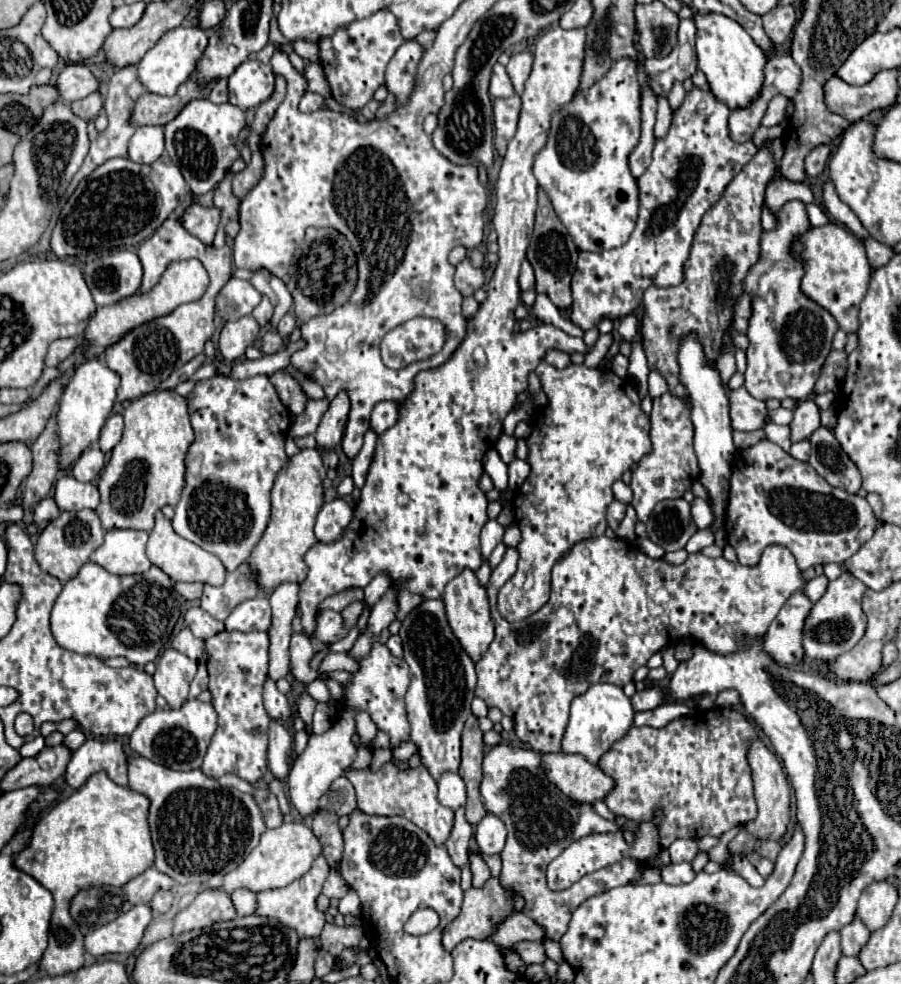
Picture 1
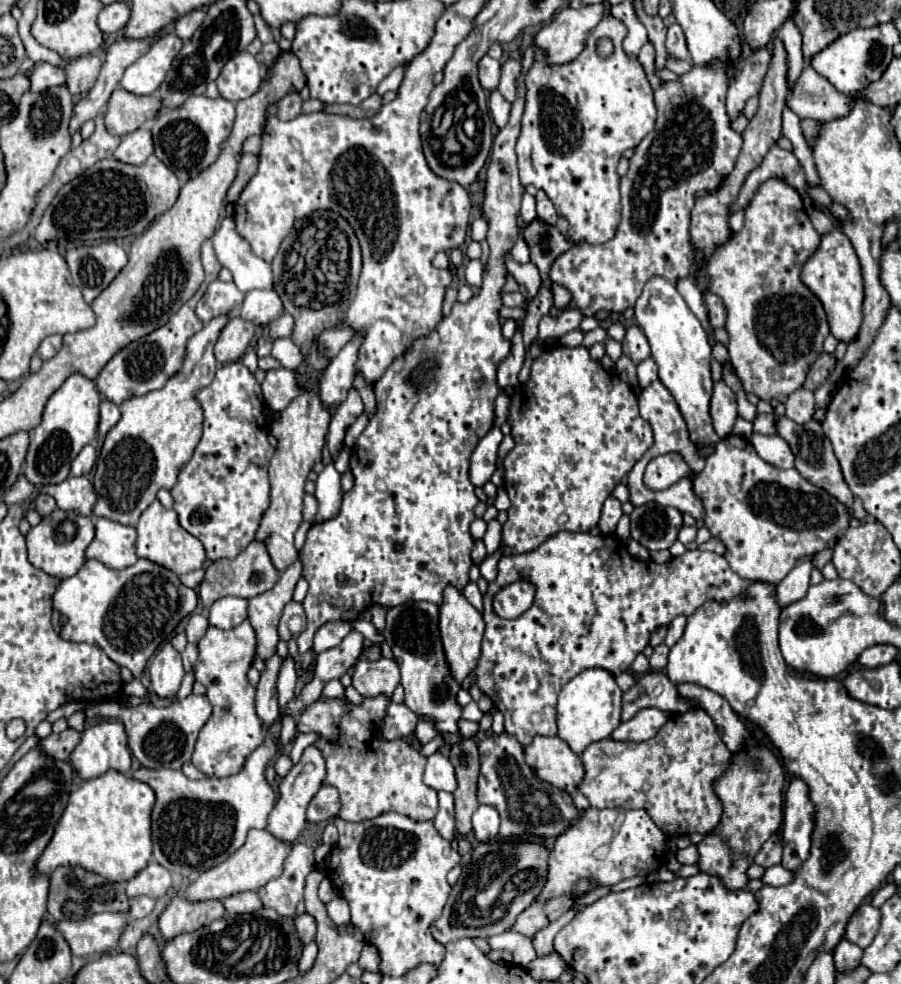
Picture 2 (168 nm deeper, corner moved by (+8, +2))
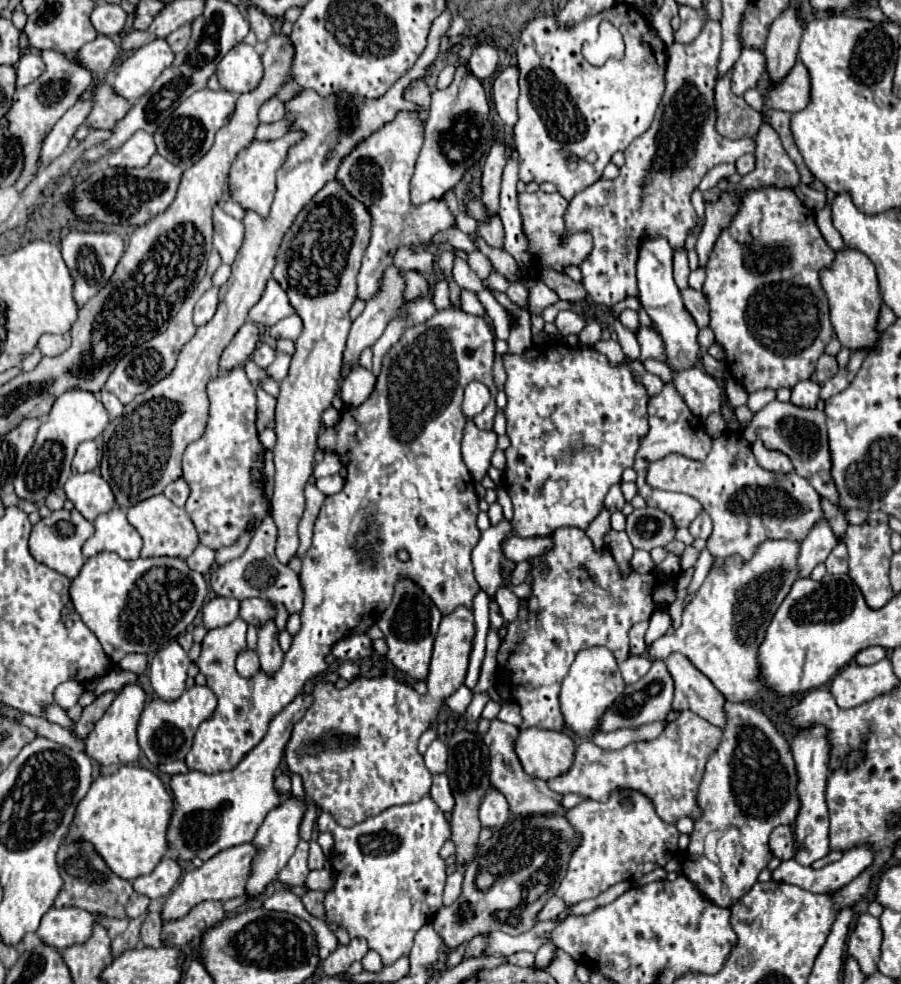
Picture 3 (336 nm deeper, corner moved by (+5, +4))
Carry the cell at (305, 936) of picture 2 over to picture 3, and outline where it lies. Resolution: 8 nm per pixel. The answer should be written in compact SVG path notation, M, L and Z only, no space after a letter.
M308 890L308 892L304 894L304 898L302 898L306 910L308 910L312 916L316 916L316 918L322 918L322 912L324 912L322 900L324 900L324 892L322 892L322 890Z

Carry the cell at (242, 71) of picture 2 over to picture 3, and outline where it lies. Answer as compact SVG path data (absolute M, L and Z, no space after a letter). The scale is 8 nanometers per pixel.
M244 42L236 44L216 66L216 76L220 86L234 94L256 88L258 80L262 80L262 62L254 46Z

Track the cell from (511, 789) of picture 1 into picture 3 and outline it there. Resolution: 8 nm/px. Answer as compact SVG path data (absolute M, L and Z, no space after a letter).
M498 718L490 722L488 732L484 734L484 744L490 750L490 782L494 784L494 788L498 788L506 796L512 814L518 814L518 816L554 814L560 810L562 796L558 792L550 792L544 780L526 776L526 772L522 772L522 766L518 764L518 756L514 756L514 736L518 736L518 732L520 730L516 726L506 724Z

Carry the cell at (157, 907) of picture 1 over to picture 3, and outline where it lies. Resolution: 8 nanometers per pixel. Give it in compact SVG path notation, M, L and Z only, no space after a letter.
M132 894L128 904L126 904L126 916L128 918L136 918L136 916L142 916L146 910L148 910L148 904L150 904L150 898L148 896L142 896L142 894Z

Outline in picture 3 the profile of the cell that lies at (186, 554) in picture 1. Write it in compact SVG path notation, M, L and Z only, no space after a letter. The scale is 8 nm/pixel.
M164 494L150 496L126 510L128 522L138 530L138 534L144 540L142 546L142 558L150 556L176 556L176 558L188 558L190 552L200 544L198 542L198 532L190 520L190 516L178 508L172 500L168 500Z

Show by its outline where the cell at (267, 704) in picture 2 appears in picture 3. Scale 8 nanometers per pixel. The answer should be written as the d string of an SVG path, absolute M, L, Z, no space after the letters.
M268 620L266 624L258 626L256 652L260 656L260 666L264 672L274 674L282 666L284 652L278 646L278 628L276 628L274 620Z

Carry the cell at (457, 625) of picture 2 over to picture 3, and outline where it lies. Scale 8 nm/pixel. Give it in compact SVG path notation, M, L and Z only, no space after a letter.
M456 608L450 616L444 616L434 640L430 670L426 676L426 694L400 684L392 676L382 678L362 678L350 682L346 688L336 688L330 680L318 680L310 694L312 706L306 714L294 724L292 736L284 746L284 762L288 772L302 778L308 800L312 800L320 810L330 812L340 826L350 828L364 822L370 816L380 814L382 810L398 804L418 802L424 794L430 792L432 774L424 766L422 756L418 754L418 738L430 728L438 718L438 712L444 700L454 694L466 678L468 656L472 650L474 638L474 614L468 608Z

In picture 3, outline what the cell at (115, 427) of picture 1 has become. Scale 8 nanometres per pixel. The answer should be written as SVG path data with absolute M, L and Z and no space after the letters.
M102 390L102 396L100 396L100 400L102 400L102 404L104 404L104 408L108 410L108 414L110 414L110 418L114 420L114 418L118 418L120 414L122 414L122 402L114 396L114 394L110 394L110 392L106 392L106 390Z

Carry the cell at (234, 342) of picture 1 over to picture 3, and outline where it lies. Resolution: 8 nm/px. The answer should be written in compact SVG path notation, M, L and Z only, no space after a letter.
M246 322L234 340L226 346L220 358L220 368L222 370L232 370L236 366L244 366L246 360L252 356L254 348L258 344L258 328L252 322Z

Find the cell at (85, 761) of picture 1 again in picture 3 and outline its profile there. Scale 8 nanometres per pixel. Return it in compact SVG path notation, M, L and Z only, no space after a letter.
M132 684L124 686L112 706L106 710L106 714L96 722L94 730L86 738L86 754L96 758L102 766L112 766L112 764L134 764L140 758L140 746L136 738L136 726L140 720L140 714L144 710L146 702L146 692L142 686Z

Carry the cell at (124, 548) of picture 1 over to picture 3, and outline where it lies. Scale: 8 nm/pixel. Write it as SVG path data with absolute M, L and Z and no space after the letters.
M112 508L98 516L94 520L94 528L94 536L84 544L84 558L92 558L100 552L116 552L124 560L136 560L140 556L142 538L126 520L122 508Z

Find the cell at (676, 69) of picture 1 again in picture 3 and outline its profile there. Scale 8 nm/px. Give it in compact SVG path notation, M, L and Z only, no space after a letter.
M680 6L680 20L682 26L680 30L674 34L674 40L688 44L690 40L694 40L694 36L698 36L698 32L702 30L702 26L708 20L706 8L690 8L690 6Z

